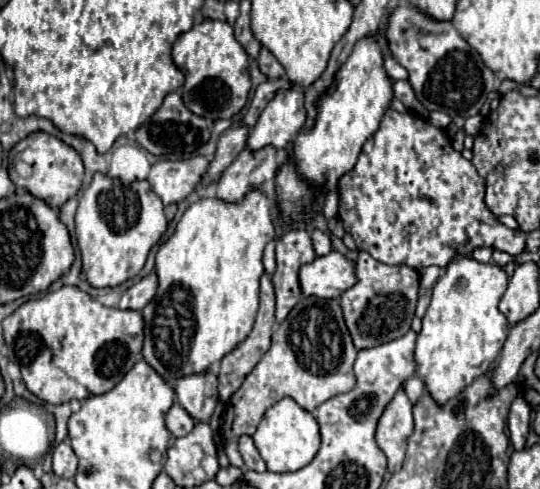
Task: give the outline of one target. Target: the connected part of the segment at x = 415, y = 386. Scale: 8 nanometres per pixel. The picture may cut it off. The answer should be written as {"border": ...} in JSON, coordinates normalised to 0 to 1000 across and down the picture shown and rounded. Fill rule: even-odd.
{"border":[[[761,771],[754,783],[750,783],[750,800],[754,800],[754,812],[761,824],[772,824],[780,816],[780,808],[787,804],[787,791],[780,783],[780,775],[772,771]]]}

